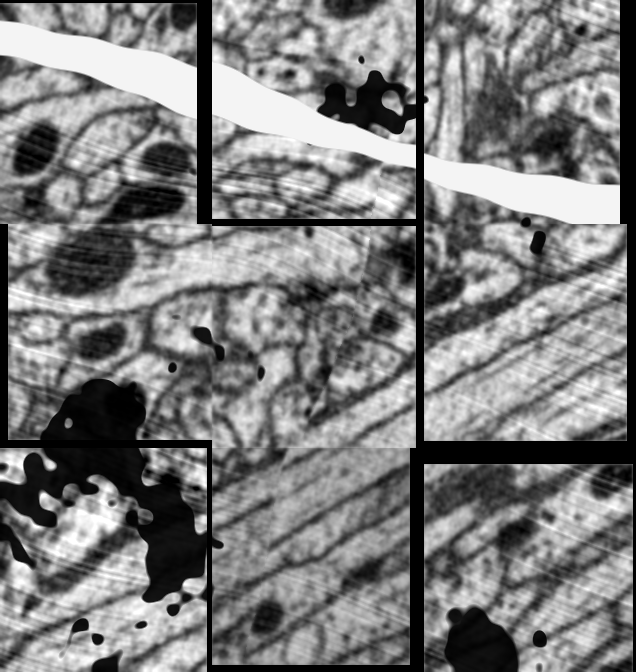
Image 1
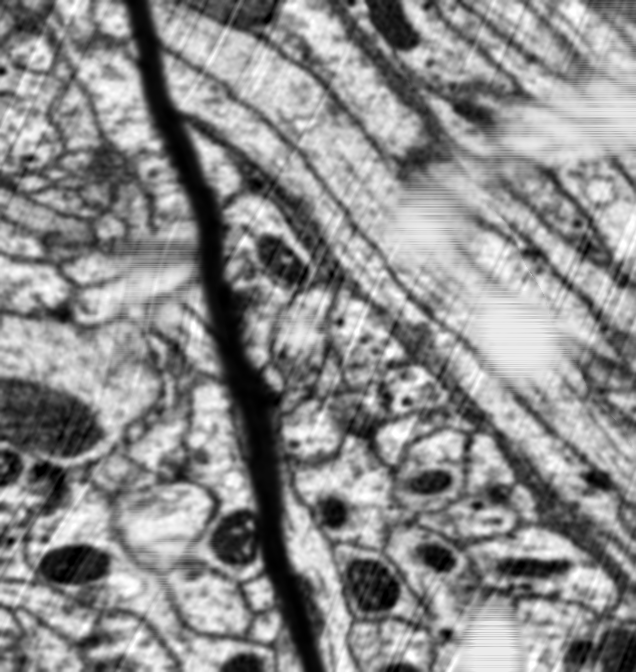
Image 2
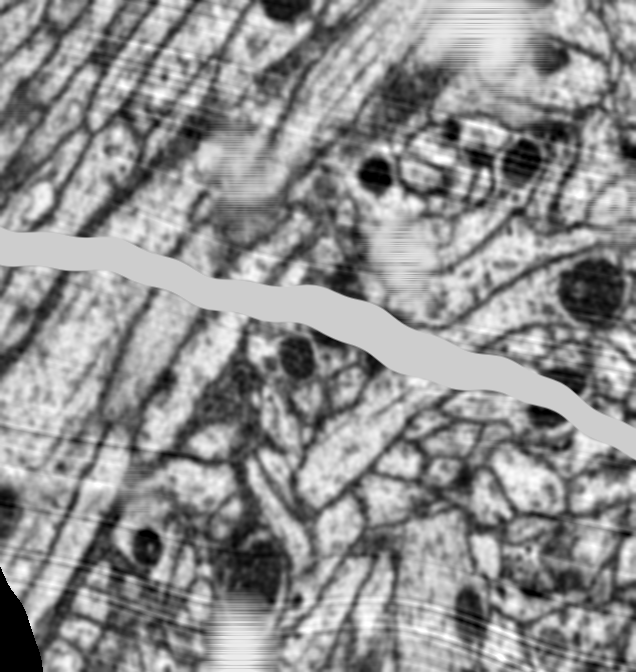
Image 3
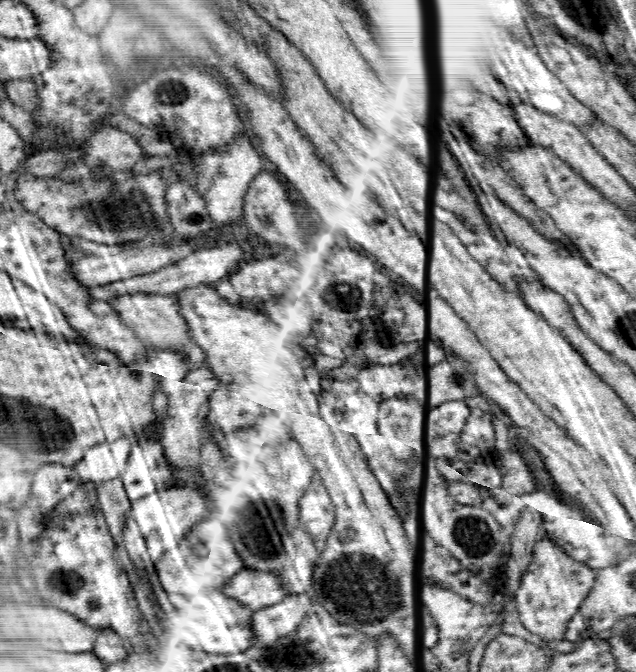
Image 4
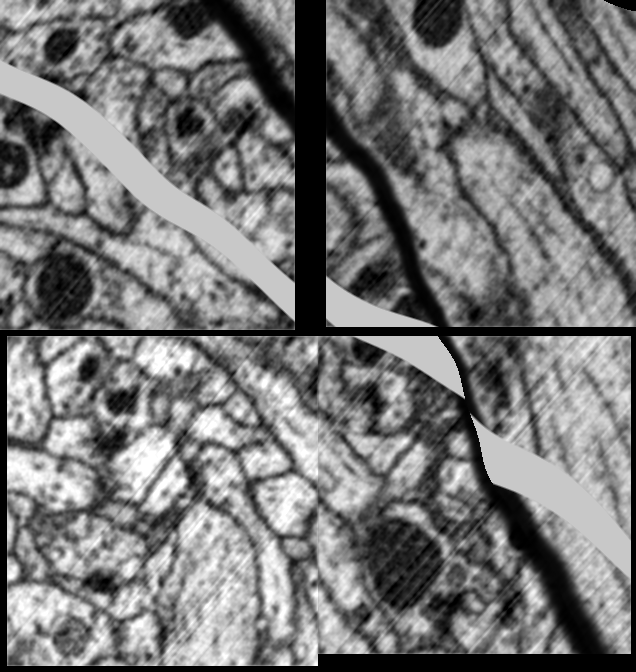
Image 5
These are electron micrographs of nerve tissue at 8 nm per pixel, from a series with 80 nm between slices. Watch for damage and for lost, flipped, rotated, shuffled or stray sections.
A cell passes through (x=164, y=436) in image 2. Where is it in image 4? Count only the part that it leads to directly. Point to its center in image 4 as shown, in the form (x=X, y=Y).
(x=147, y=472)

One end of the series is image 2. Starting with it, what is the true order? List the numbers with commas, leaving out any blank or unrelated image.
2, 1, 4, 3, 5

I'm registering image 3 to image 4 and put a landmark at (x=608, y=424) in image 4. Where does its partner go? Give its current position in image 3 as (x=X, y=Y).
(x=394, y=9)

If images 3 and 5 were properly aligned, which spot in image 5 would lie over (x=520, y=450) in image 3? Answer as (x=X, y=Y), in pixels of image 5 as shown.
(x=142, y=444)

